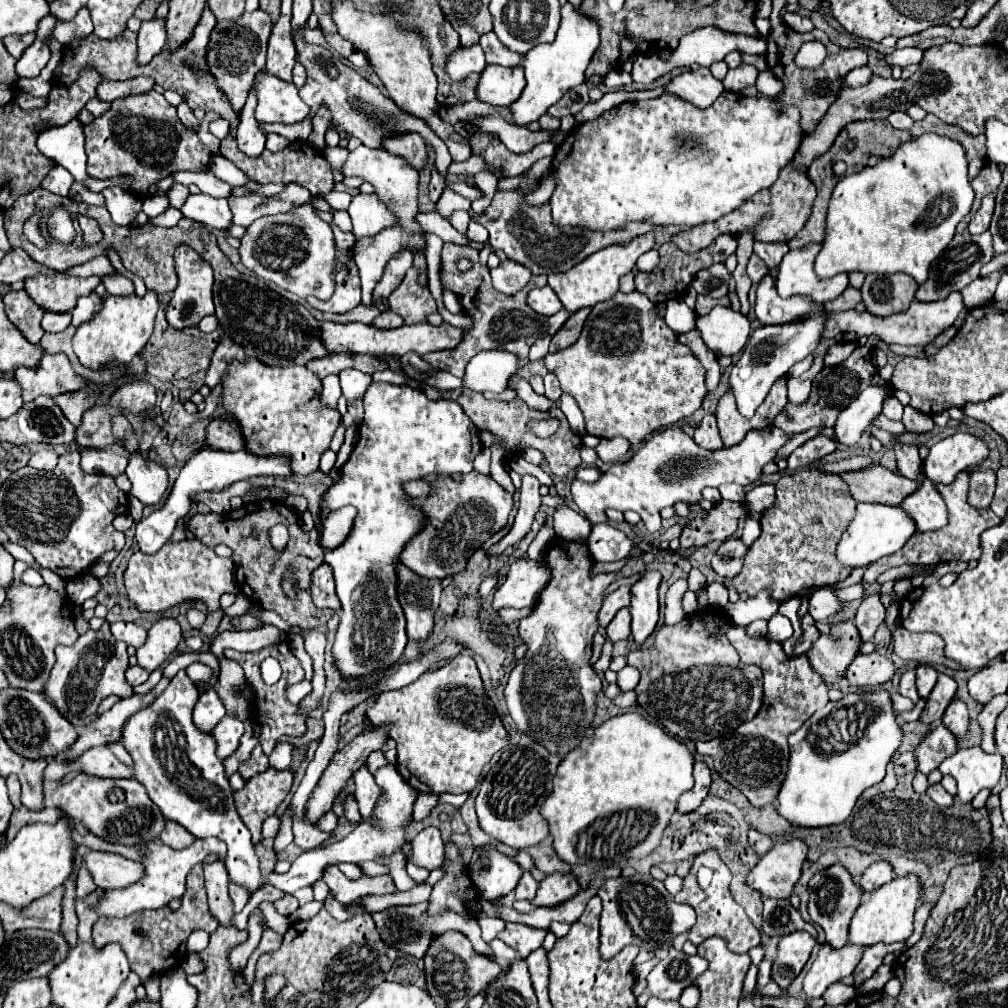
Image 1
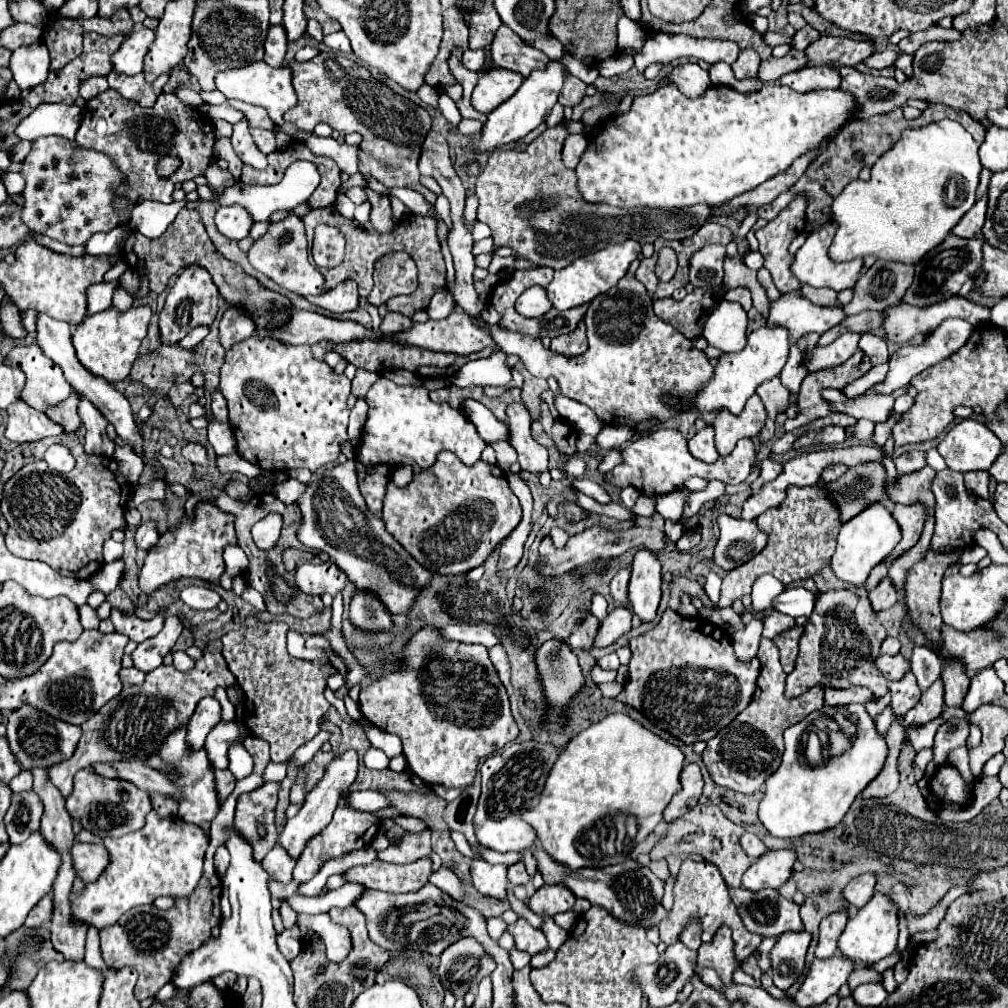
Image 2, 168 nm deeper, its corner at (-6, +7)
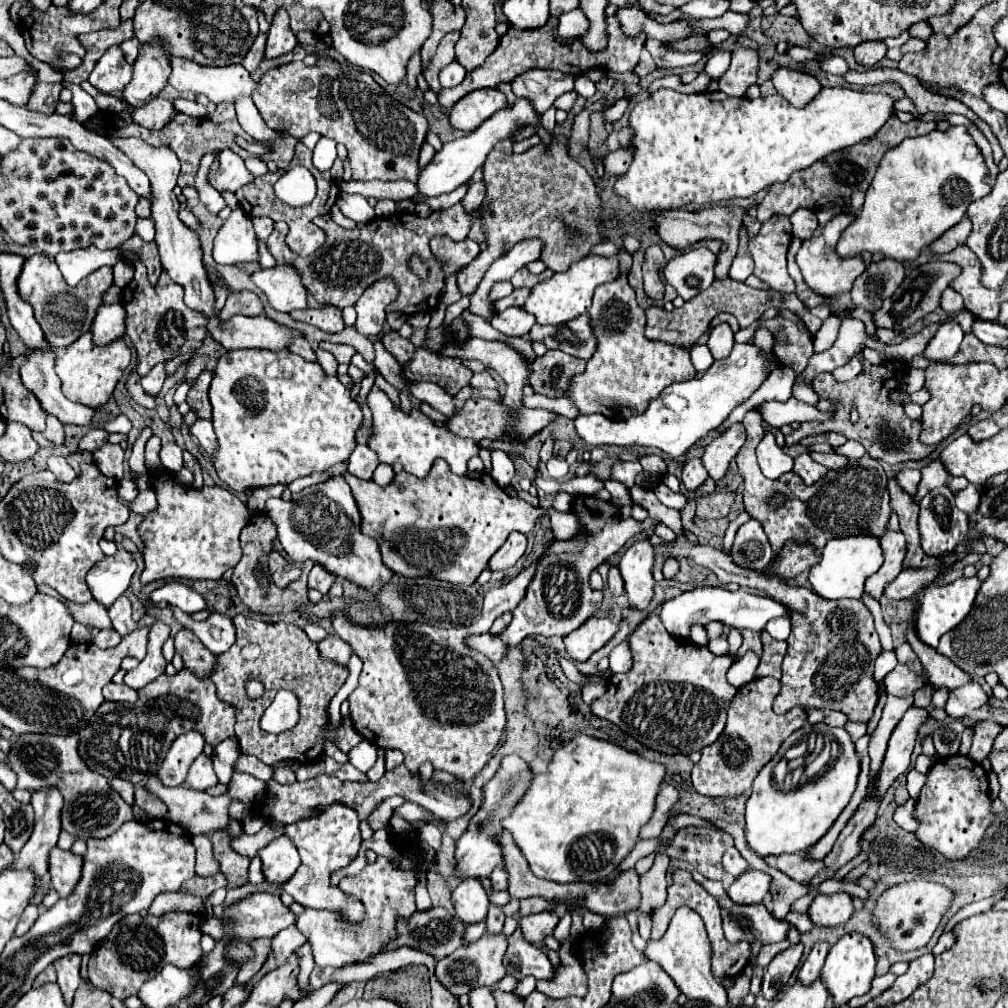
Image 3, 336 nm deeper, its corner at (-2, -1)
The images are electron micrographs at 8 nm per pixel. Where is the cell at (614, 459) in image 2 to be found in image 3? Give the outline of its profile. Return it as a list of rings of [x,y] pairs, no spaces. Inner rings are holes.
[[[618,462],[618,464],[612,466],[612,470],[614,470],[612,478],[620,480],[626,486],[632,488],[634,486],[634,478],[642,472],[642,466],[640,466],[640,462]]]

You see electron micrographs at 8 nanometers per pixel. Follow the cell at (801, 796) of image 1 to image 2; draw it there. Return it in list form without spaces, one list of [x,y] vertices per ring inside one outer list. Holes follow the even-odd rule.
[[[852,704],[848,708],[852,714],[858,716],[858,732],[852,742],[852,746],[840,754],[834,756],[824,766],[810,766],[802,756],[799,748],[801,737],[807,731],[807,727],[814,720],[824,716],[819,711],[809,714],[803,721],[788,727],[784,731],[784,744],[786,750],[782,754],[780,768],[766,780],[764,798],[760,802],[760,820],[766,826],[766,830],[772,836],[778,838],[798,838],[808,832],[822,832],[828,828],[834,828],[844,814],[850,810],[856,796],[880,774],[886,762],[888,746],[884,736],[878,732],[874,718],[868,714],[864,704]]]

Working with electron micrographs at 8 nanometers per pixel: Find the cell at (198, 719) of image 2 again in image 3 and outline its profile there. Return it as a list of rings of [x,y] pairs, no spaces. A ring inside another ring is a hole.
[[[190,730],[190,734],[182,734],[180,738],[176,738],[160,770],[156,772],[162,786],[180,786],[186,780],[186,770],[190,768],[190,764],[202,754],[202,748],[202,734],[194,730]]]

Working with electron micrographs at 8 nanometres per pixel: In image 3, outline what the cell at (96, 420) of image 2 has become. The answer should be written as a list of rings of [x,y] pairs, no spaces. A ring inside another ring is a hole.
[[[26,348],[24,356],[26,362],[20,366],[22,384],[36,396],[42,410],[46,410],[46,414],[58,418],[64,424],[88,426],[94,410],[78,406],[78,402],[70,402],[62,394],[58,376],[54,372],[54,360],[58,358],[58,352]]]

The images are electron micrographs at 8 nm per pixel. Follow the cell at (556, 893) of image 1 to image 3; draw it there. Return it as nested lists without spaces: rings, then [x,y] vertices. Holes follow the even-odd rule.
[[[530,914],[520,920],[520,930],[524,940],[530,944],[540,944],[546,936],[552,934],[558,924],[558,914]]]

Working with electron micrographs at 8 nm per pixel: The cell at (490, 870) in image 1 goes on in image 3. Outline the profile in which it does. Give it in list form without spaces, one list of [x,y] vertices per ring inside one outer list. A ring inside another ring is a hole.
[[[466,878],[452,890],[452,904],[460,922],[476,924],[486,918],[490,902],[482,884],[478,880]]]

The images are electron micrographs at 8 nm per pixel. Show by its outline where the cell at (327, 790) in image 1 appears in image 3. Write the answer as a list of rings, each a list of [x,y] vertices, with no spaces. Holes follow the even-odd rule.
[[[274,838],[268,846],[264,846],[258,856],[262,858],[262,872],[266,882],[282,884],[288,882],[298,870],[300,854],[290,846],[288,838]]]

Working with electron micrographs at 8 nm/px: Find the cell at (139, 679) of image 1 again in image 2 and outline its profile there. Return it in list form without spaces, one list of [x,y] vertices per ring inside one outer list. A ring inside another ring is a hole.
[[[122,668],[120,670],[120,678],[122,678],[122,682],[124,682],[124,686],[130,686],[130,684],[142,684],[144,682],[144,672],[142,670],[138,670],[138,668]]]

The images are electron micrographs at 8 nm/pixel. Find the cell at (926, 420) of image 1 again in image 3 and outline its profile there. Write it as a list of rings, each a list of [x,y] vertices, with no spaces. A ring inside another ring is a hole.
[[[848,440],[844,446],[834,448],[834,452],[840,454],[840,456],[846,456],[846,458],[850,458],[850,460],[856,460],[856,458],[860,458],[860,456],[866,454],[866,450],[864,450],[858,442],[854,442],[854,440]]]

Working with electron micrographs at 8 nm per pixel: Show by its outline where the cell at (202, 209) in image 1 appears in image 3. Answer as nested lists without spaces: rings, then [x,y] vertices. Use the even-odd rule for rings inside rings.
[[[234,210],[222,224],[214,240],[214,260],[218,264],[246,264],[258,262],[258,238],[250,216],[244,210]]]

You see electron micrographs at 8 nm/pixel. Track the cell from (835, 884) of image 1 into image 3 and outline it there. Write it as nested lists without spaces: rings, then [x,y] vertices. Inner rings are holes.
[[[818,942],[818,944],[812,948],[812,952],[808,954],[806,962],[802,964],[802,968],[800,968],[800,972],[798,972],[798,982],[800,982],[800,984],[810,986],[810,984],[818,978],[826,954],[828,954],[828,944],[826,944],[826,942]]]

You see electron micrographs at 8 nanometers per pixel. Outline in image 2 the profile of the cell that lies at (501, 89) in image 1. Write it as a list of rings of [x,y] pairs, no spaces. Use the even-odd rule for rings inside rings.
[[[490,68],[480,72],[480,80],[472,92],[472,106],[478,112],[490,114],[496,106],[506,102],[524,82],[524,76],[506,68]]]

